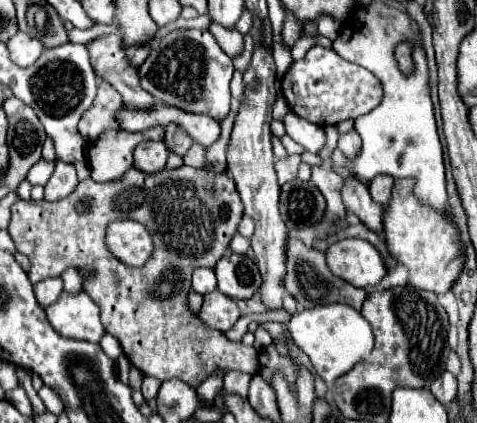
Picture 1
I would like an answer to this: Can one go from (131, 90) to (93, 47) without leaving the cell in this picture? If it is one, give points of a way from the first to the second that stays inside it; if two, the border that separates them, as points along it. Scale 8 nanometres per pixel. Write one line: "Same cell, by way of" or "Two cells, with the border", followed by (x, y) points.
Same cell, by way of (124, 89), (108, 62)

